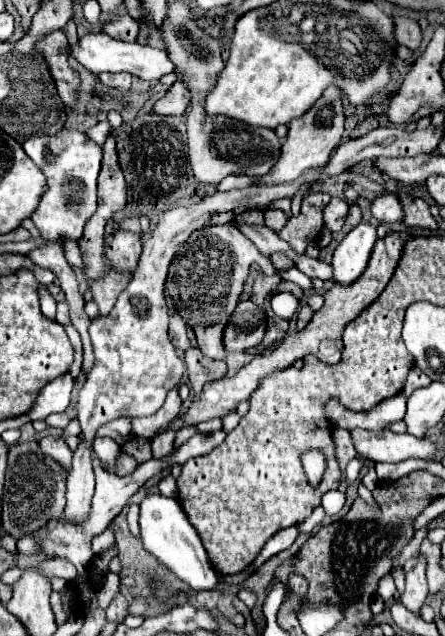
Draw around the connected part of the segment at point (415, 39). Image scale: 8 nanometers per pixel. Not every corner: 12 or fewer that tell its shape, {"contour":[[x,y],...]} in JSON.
{"contour":[[393,16],[397,44],[417,50],[421,28],[415,20]]}

